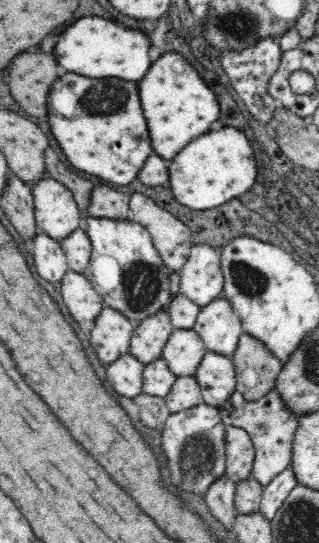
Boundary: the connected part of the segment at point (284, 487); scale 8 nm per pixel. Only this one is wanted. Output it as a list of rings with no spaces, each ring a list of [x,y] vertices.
[[[291,467],[287,469],[270,481],[267,487],[263,487],[259,512],[269,521],[275,517],[276,511],[284,504],[290,491],[297,485],[296,476]]]

